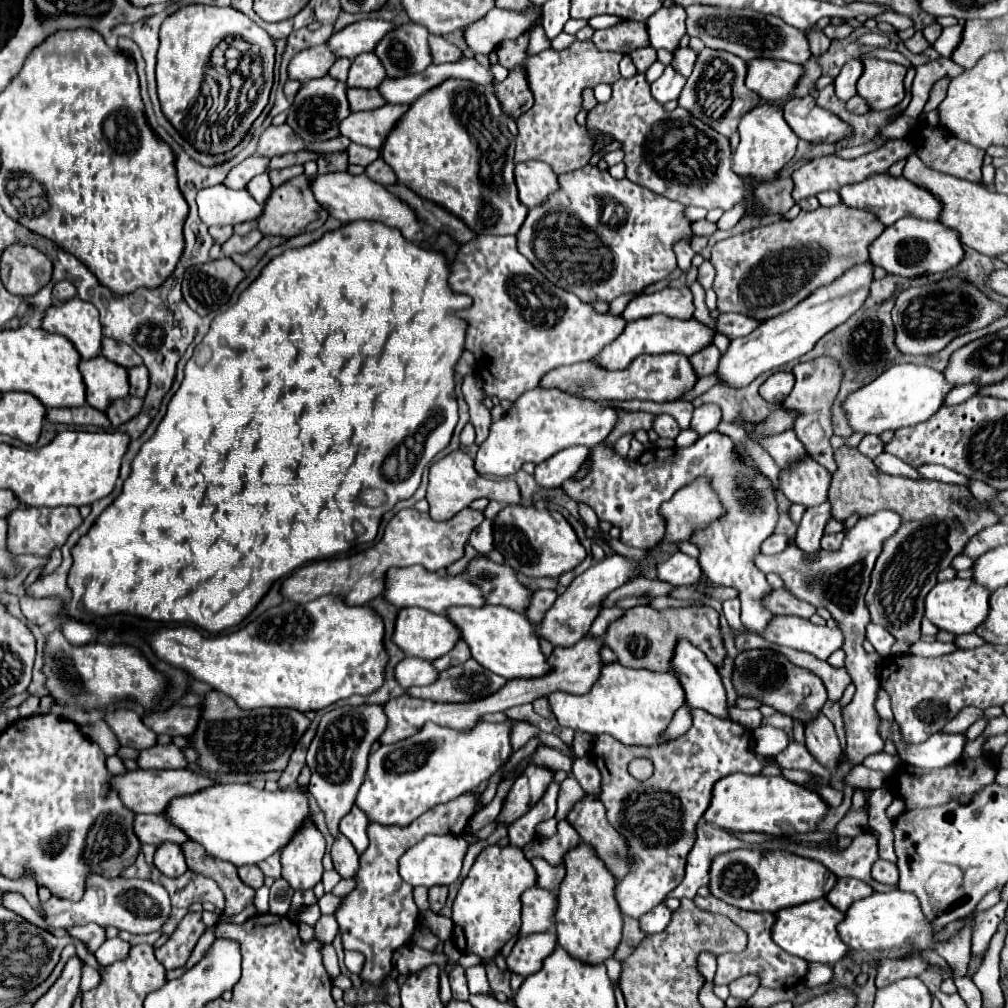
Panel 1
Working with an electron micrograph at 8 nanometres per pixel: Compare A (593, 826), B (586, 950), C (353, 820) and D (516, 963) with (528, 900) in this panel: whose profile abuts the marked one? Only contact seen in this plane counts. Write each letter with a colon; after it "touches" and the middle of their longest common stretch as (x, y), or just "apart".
A: apart
B: touches (554, 912)
C: apart
D: touches (536, 932)

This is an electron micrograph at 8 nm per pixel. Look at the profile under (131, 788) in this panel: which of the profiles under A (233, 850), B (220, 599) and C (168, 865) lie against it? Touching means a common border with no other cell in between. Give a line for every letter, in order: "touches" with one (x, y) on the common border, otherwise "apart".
A: touches (188, 794)
B: apart
C: apart

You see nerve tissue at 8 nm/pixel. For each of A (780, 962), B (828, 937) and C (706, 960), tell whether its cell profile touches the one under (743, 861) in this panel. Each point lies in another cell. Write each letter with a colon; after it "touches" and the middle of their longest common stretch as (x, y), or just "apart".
A: touches (737, 906)
B: touches (798, 904)
C: apart

